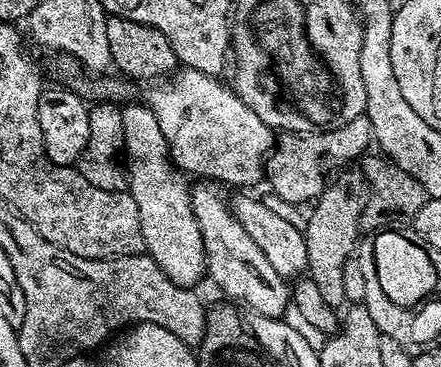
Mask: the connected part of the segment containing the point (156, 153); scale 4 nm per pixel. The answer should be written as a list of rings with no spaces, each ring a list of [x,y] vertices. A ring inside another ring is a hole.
[[[147,104],[125,105],[122,109],[122,122],[124,152],[128,167],[128,190],[138,204],[144,250],[160,265],[162,272],[166,272],[166,276],[170,276],[170,280],[174,280],[176,286],[195,287],[197,285],[195,282],[200,277],[205,277],[208,257],[205,254],[203,234],[192,207],[192,190],[190,183],[187,182],[189,179],[181,173],[176,163],[173,162],[171,154],[168,153],[166,136],[162,136],[162,128],[158,128],[158,116],[154,116],[154,112]]]

